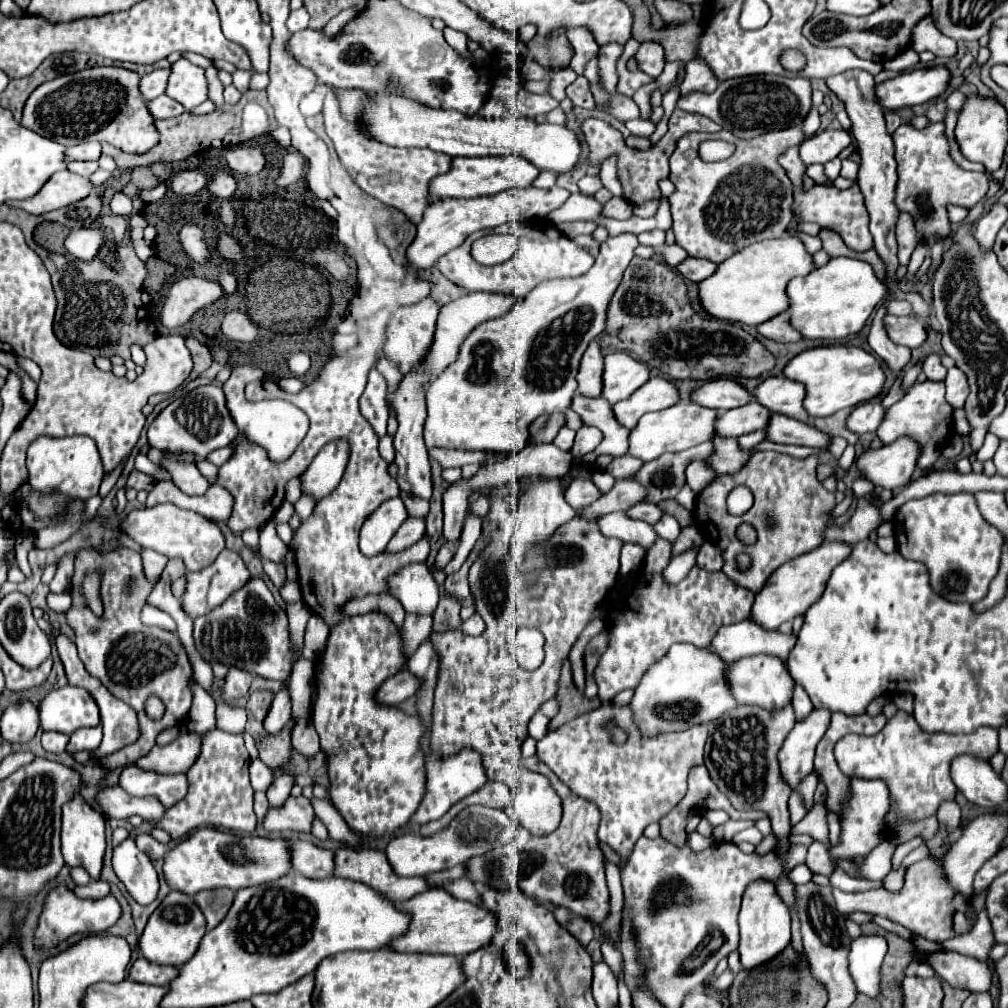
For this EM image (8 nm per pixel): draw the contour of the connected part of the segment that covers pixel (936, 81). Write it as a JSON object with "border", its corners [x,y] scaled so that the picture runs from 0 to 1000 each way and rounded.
{"border":[[[936,64],[894,72],[868,84],[868,98],[878,108],[894,108],[928,98],[939,88],[941,70]]]}

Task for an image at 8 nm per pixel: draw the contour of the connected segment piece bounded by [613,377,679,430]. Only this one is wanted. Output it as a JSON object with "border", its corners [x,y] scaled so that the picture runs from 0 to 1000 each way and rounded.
{"border":[[[646,374],[626,394],[608,402],[610,416],[623,426],[628,426],[638,410],[656,408],[670,402],[674,396],[672,386],[658,374]]]}

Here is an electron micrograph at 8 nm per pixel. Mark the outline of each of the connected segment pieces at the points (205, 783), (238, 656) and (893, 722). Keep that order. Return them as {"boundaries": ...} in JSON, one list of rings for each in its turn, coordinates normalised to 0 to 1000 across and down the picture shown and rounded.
{"boundaries":[[[[217,723],[207,725],[201,731],[197,753],[186,765],[186,773],[188,787],[176,799],[172,799],[166,809],[162,809],[156,820],[168,824],[172,832],[178,832],[189,822],[203,818],[251,826],[255,813],[251,807],[251,781],[247,777],[247,747],[239,729],[223,727]]],[[[249,572],[217,602],[195,612],[191,616],[191,634],[207,658],[219,656],[221,660],[235,660],[257,672],[273,676],[283,676],[289,666],[285,608],[273,598],[269,586],[257,572]]],[[[890,705],[880,719],[876,721],[876,725],[872,725],[870,729],[838,729],[836,733],[832,733],[828,738],[828,752],[834,765],[844,771],[850,770],[854,773],[876,773],[882,781],[882,791],[884,791],[884,801],[876,813],[878,824],[886,822],[892,814],[900,813],[900,814],[914,814],[920,813],[924,809],[930,809],[930,803],[936,795],[947,795],[949,789],[949,781],[945,779],[943,767],[941,767],[941,759],[947,751],[951,749],[965,749],[969,753],[975,755],[983,755],[983,751],[991,745],[991,737],[989,737],[989,723],[985,721],[971,721],[967,727],[963,729],[939,729],[939,727],[918,727],[906,709],[898,707],[898,705]]]]}

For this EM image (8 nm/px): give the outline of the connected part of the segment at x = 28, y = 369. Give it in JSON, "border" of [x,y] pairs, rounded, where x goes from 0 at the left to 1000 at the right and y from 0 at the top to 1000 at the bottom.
{"border":[[[16,353],[17,360],[19,360],[19,364],[27,370],[27,372],[31,372],[31,376],[37,380],[39,378],[39,374],[41,374],[41,366],[31,358],[31,356],[23,356],[23,354]]]}

